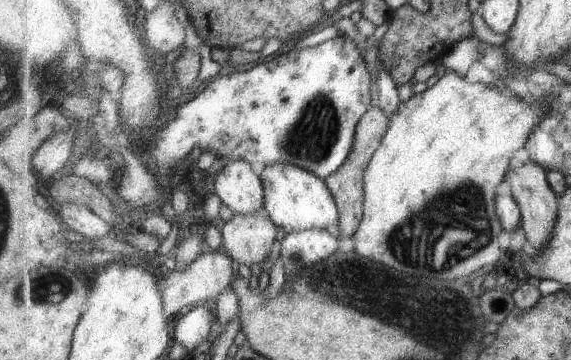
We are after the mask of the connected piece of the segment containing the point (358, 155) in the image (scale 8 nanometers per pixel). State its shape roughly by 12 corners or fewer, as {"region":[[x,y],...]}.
{"region":[[372,107],[358,123],[349,157],[325,178],[352,238],[365,213],[365,170],[388,132]]}

